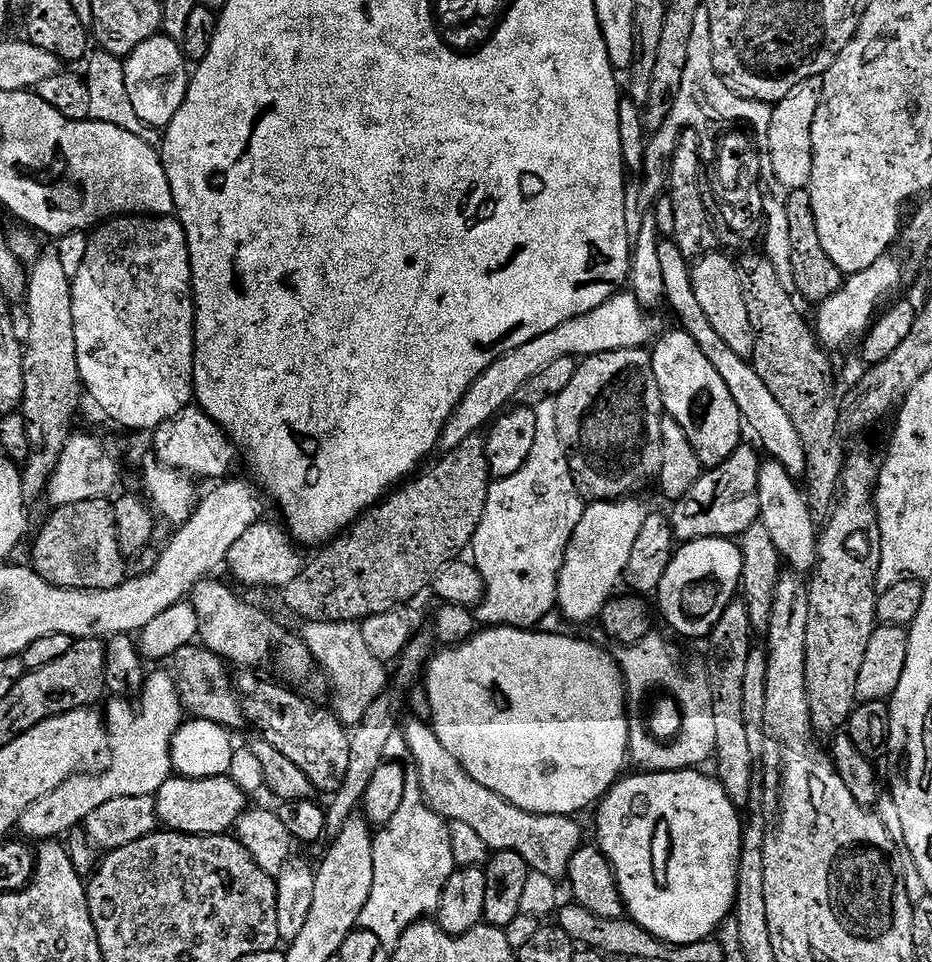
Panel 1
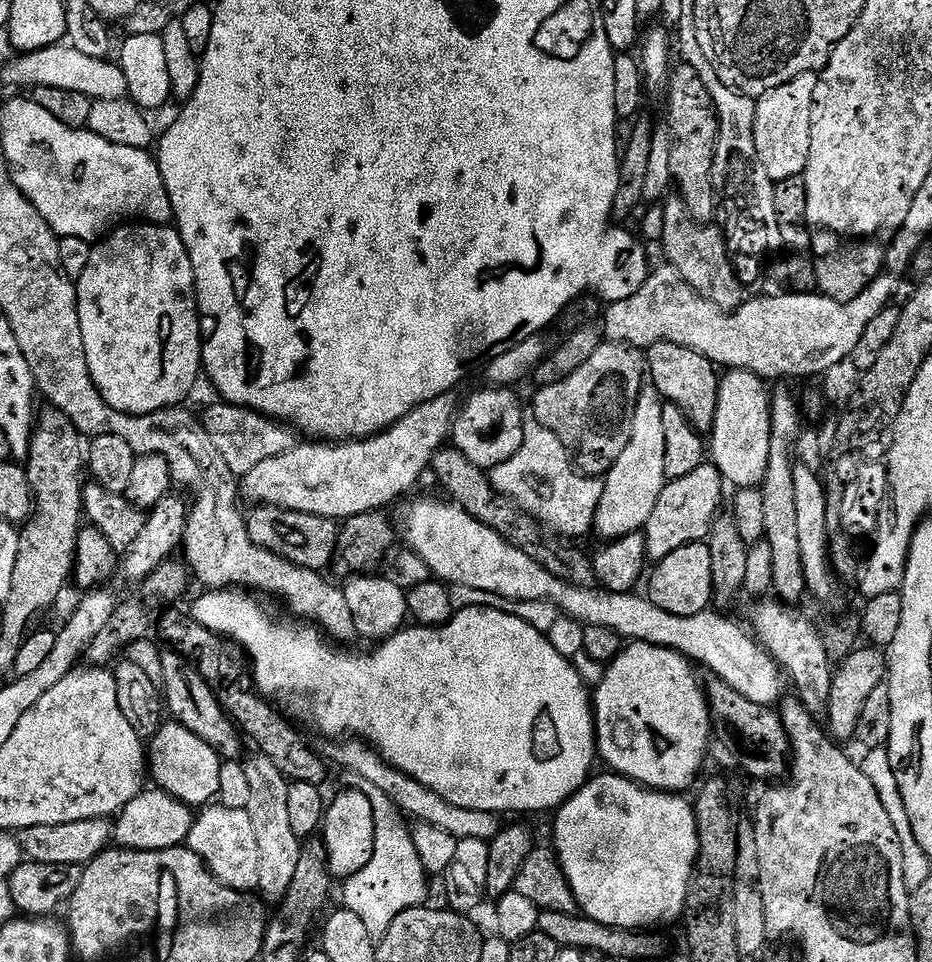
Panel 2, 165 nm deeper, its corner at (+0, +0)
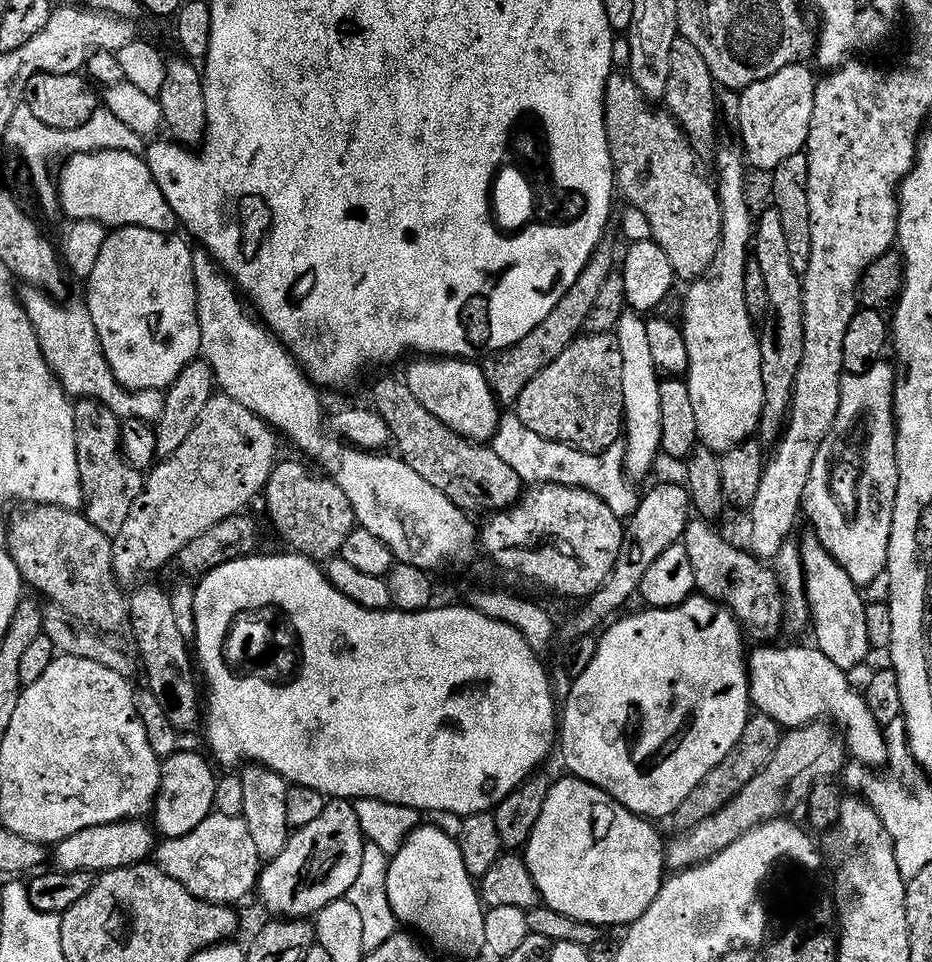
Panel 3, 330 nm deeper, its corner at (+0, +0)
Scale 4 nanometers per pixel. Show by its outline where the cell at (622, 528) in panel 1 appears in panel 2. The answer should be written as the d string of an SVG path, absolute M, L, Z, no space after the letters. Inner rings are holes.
M651 382L645 383L644 389L638 394L630 442L622 452L622 458L614 462L614 466L602 480L604 493L596 511L594 532L595 535L605 536L605 541L611 542L621 536L641 531L648 523L650 514L654 514L654 508L658 506L658 498L668 480L666 433L662 427L662 410L665 403L664 397Z

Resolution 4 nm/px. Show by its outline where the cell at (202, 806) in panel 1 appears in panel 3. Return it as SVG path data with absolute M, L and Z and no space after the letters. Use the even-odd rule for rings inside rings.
M143 819L119 820L102 826L90 826L86 830L78 830L78 834L70 834L70 838L55 845L55 867L62 872L99 874L126 866L143 864L153 855L158 844L157 833L149 825L148 829L144 823Z

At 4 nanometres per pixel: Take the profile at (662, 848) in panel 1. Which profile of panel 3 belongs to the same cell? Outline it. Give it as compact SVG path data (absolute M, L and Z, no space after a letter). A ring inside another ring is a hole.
M565 775L554 787L548 790L546 806L542 806L542 818L538 818L538 822L534 826L534 834L530 834L527 845L522 852L526 866L530 870L530 878L534 878L534 886L538 886L540 891L543 907L558 910L558 914L566 914L566 918L574 918L578 922L586 922L587 924L597 926L624 924L623 926L631 926L635 920L642 918L642 914L646 914L646 910L650 910L654 898L658 898L666 879L664 867L666 840L665 837L660 837L660 832L656 828L659 827L653 821L643 816L636 816L630 810L626 810L614 797L603 792L598 786L585 780L579 780L577 776Z

